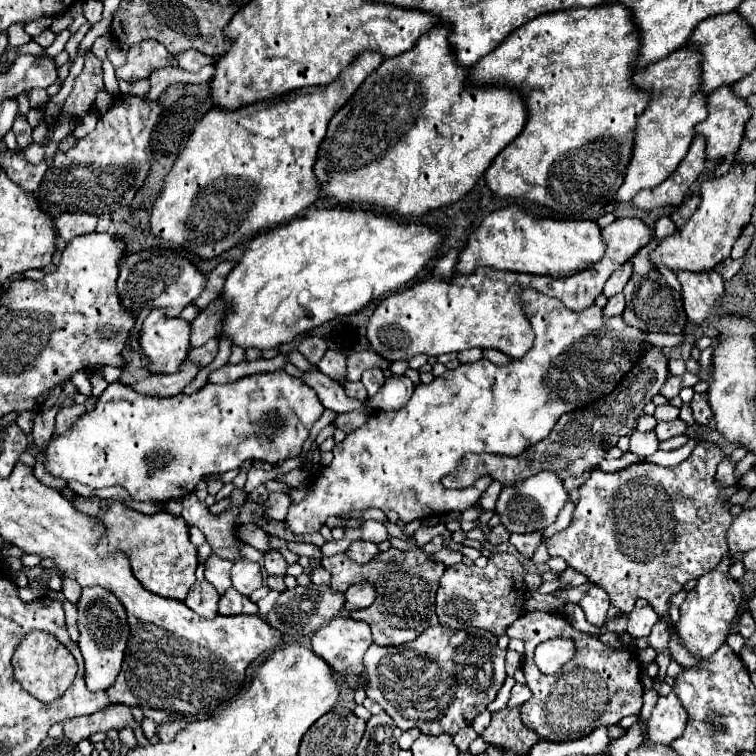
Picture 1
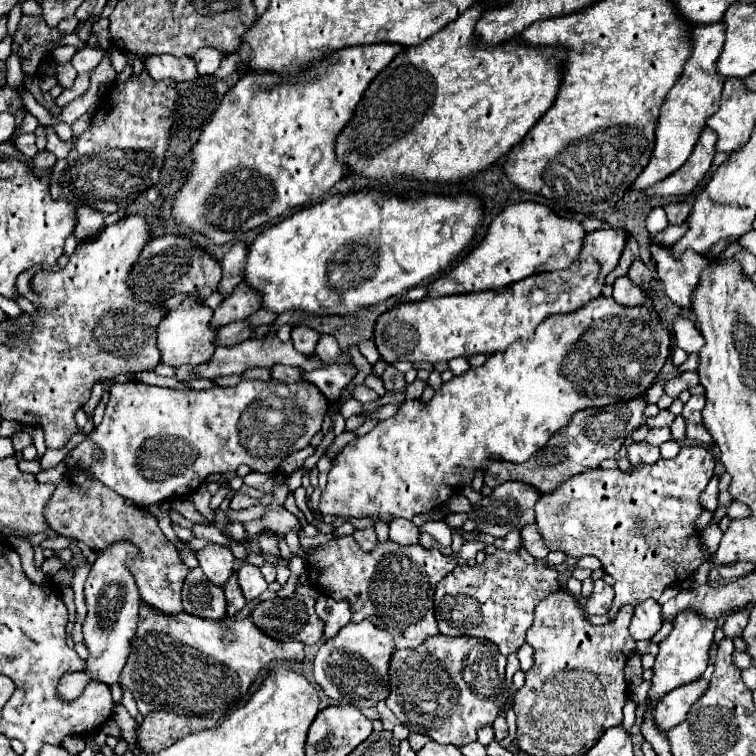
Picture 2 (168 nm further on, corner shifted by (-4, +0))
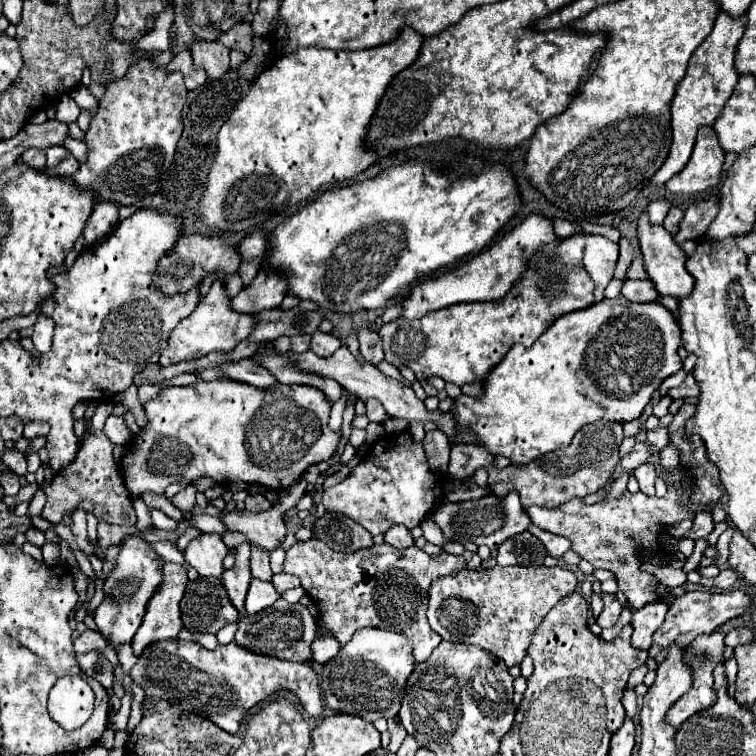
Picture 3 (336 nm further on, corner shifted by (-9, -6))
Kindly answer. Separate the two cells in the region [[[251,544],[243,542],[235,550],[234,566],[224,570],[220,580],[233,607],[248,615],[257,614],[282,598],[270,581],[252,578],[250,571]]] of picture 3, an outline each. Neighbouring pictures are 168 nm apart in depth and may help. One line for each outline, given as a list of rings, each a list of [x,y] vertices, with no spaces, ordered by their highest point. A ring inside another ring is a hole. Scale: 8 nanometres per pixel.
[[[249,541],[243,542],[235,550],[234,566],[224,570],[220,580],[227,595],[233,603],[233,607],[240,612],[244,612],[244,602],[250,586],[252,575],[250,571],[251,544]]]
[[[252,578],[244,602],[244,611],[248,615],[257,614],[257,612],[272,606],[276,600],[282,598],[281,595],[270,581]]]

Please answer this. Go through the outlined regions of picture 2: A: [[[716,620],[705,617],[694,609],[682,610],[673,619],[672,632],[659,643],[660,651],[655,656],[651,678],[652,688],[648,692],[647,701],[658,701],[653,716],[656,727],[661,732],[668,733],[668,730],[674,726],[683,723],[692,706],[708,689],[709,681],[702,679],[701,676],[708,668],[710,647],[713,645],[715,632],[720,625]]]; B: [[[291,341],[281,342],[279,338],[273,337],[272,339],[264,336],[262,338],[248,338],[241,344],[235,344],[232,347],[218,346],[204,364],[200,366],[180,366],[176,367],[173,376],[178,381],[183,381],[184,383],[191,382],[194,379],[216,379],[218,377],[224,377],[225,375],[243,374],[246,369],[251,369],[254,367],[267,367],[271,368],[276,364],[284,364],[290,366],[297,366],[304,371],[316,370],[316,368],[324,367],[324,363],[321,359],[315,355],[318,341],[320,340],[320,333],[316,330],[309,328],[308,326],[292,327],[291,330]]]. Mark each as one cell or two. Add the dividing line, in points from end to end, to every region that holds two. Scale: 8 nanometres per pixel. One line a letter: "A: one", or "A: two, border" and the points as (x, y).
A: two, border (701, 677), (676, 686), (658, 701)
B: two, border (291, 341), (293, 346), (305, 356), (314, 355)

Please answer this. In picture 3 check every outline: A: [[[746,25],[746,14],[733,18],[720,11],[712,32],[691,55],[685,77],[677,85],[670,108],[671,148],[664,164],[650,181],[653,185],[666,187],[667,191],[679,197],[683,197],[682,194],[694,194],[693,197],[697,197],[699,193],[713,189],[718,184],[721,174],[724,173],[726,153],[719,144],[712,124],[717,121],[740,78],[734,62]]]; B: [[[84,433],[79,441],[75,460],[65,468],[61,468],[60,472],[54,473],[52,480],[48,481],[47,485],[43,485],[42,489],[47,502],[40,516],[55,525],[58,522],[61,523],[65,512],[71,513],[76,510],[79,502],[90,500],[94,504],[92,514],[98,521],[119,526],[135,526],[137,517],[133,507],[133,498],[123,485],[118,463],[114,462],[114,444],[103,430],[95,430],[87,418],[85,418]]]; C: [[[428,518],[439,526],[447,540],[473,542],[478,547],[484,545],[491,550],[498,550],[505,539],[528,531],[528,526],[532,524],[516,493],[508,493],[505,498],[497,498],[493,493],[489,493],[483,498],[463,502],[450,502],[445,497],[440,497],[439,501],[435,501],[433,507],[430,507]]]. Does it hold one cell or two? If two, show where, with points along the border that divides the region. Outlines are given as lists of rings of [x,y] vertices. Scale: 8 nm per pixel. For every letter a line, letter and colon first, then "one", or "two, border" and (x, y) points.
A: two, border (711, 126), (703, 125), (696, 132), (686, 164), (664, 186)
B: one
C: one

